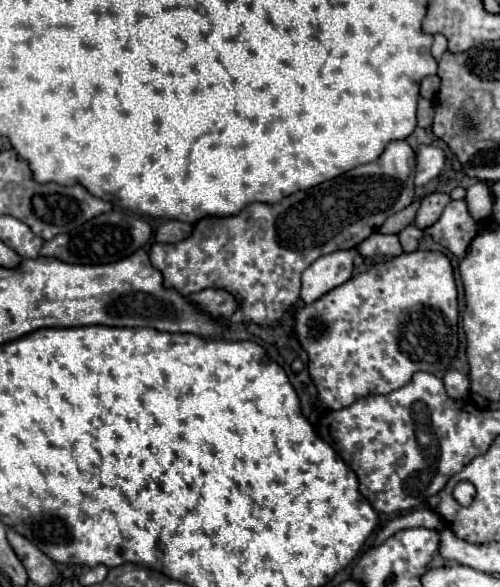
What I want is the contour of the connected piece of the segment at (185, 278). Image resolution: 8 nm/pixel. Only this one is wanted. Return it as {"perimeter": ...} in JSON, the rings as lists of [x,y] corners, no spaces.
{"perimeter":[[[392,141],[376,161],[354,167],[352,171],[322,185],[316,185],[308,191],[298,191],[290,197],[284,197],[280,203],[274,205],[252,203],[234,217],[204,217],[196,223],[196,229],[188,239],[174,245],[154,243],[150,249],[150,261],[162,273],[166,289],[174,289],[184,297],[208,287],[224,289],[230,295],[234,295],[234,299],[240,305],[236,313],[230,317],[230,323],[250,321],[260,327],[272,327],[278,321],[282,321],[284,313],[298,301],[300,275],[310,263],[338,249],[358,247],[368,235],[378,231],[378,227],[388,219],[388,215],[394,215],[412,203],[414,199],[412,165],[416,165],[414,149],[406,141]]]}

